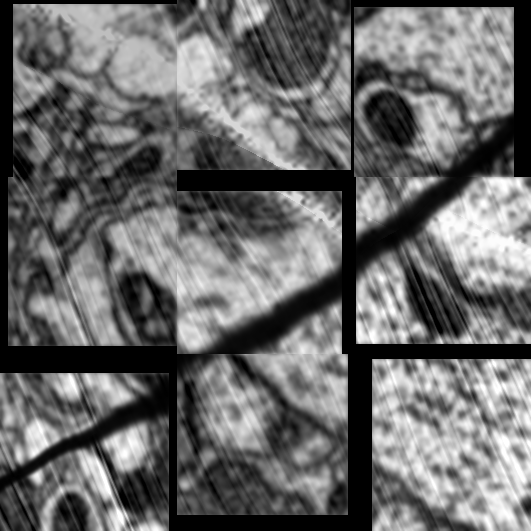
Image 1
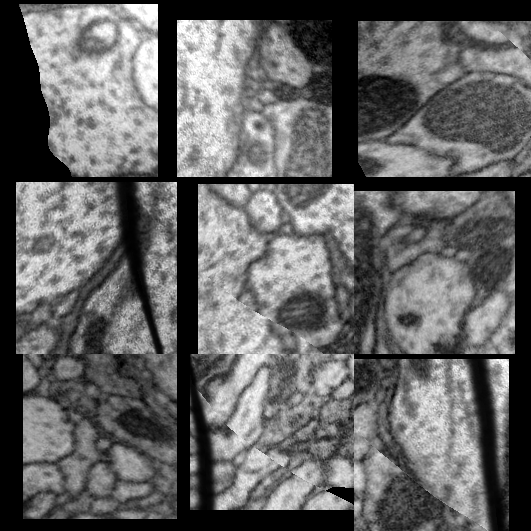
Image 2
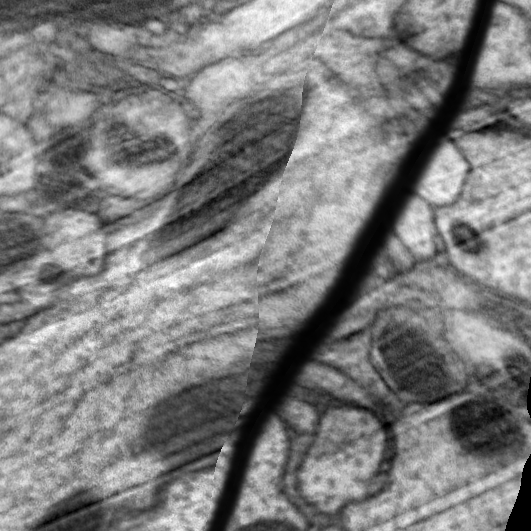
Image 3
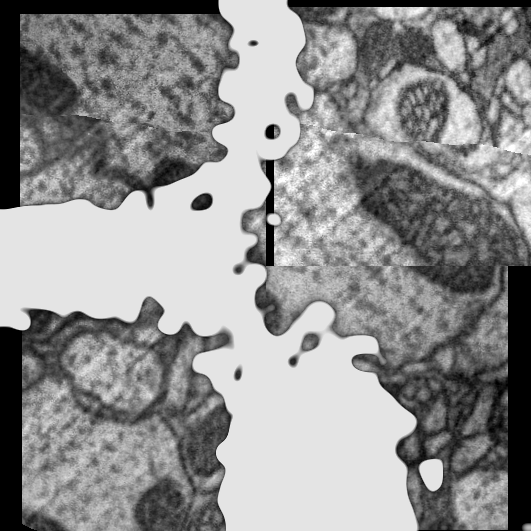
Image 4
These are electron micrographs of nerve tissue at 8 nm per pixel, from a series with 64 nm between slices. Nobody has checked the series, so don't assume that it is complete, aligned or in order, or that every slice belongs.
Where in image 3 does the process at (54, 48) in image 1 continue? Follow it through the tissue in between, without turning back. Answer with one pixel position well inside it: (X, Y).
(477, 119)

